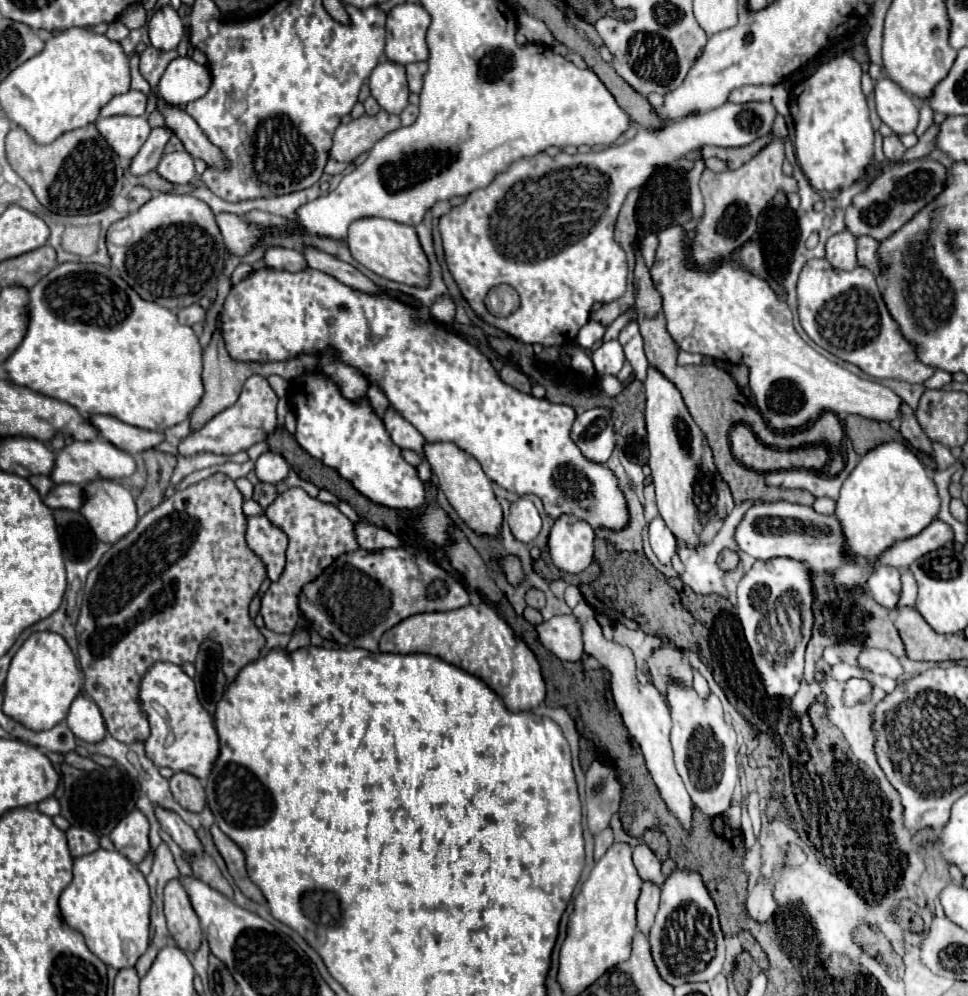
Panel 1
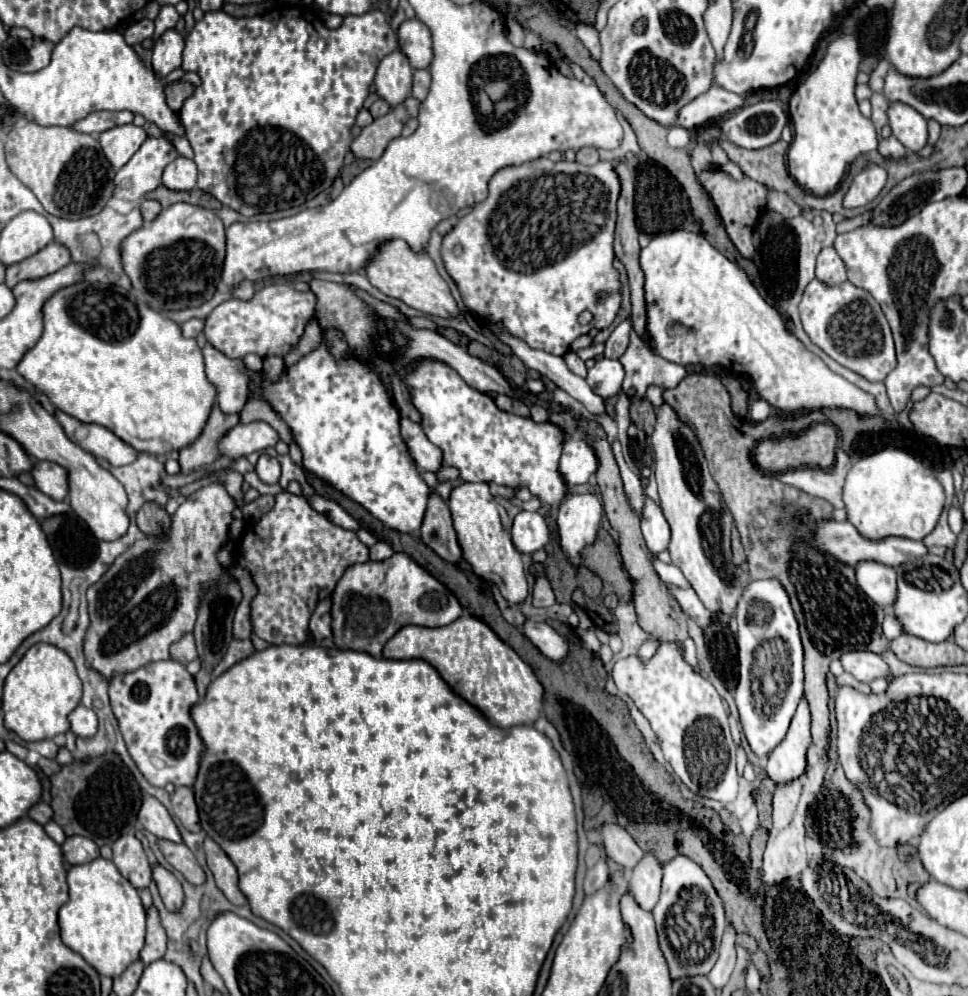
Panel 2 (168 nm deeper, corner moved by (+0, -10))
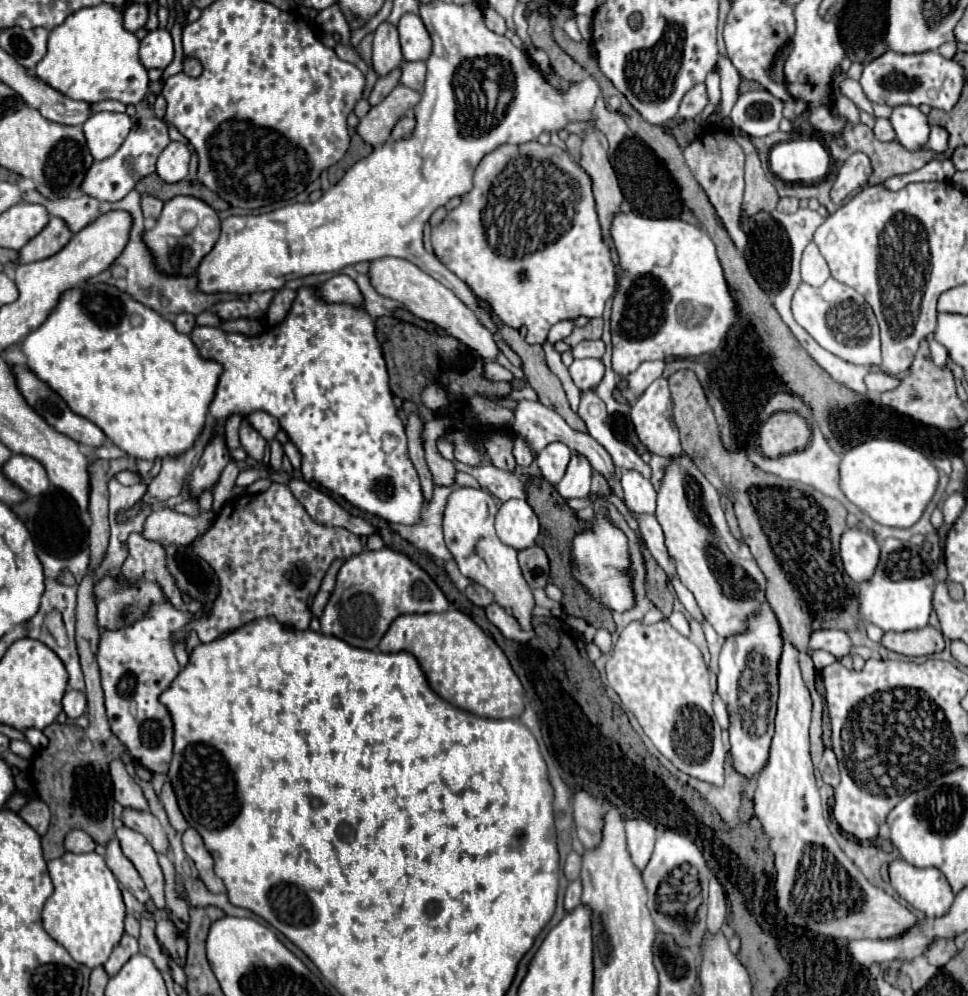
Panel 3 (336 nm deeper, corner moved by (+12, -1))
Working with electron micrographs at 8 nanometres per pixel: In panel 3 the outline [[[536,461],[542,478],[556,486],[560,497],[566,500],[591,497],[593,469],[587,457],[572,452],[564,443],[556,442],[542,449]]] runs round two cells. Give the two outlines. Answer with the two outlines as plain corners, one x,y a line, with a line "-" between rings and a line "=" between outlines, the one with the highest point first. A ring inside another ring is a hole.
561,442
550,443
545,449
542,449
536,456
542,478
551,485
557,486
565,475
571,454
571,449
=
572,452
565,475
556,486
559,496
566,500
568,498
591,497
592,473
593,469
587,457

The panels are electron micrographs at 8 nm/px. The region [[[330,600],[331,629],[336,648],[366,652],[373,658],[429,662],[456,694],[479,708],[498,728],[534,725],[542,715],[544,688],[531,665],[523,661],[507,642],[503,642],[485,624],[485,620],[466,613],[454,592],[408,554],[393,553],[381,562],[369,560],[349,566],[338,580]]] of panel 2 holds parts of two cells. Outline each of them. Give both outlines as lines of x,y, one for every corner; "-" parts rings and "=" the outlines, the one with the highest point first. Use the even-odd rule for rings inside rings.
393,553
381,562
369,560
349,566
338,580
330,600
336,648
366,652
373,658
382,657
386,642
403,626
446,626
465,612
454,592
404,553
=
464,612
451,624
436,628
403,626
386,642
382,657
429,662
456,694
479,708
498,728
534,725
542,715
544,688
531,665
523,661
507,642
503,642
485,624
485,620
469,613

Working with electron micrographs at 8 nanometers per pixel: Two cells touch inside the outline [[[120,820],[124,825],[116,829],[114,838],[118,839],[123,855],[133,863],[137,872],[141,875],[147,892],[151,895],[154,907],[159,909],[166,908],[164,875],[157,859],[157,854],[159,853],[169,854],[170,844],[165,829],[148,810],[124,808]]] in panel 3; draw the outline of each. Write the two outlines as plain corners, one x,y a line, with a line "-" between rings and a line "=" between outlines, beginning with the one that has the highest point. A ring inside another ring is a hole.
124,808
120,819
129,829
142,833
156,854
169,854
170,844
161,823
148,810
=
126,825
116,829
114,838
118,839
123,855
133,863
145,887
154,907
166,908
164,896
164,875
157,859
157,854
142,833
127,828

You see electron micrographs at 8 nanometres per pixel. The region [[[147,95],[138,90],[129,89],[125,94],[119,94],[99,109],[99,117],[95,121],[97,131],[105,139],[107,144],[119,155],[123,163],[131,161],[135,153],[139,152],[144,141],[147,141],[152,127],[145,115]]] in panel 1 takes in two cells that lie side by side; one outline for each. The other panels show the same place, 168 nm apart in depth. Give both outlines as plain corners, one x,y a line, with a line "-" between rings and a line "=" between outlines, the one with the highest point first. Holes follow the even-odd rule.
129,89
125,94
119,94
99,109
99,117
108,116
144,116
147,95
138,90
=
146,115
98,117
94,124
123,163
135,157
152,130

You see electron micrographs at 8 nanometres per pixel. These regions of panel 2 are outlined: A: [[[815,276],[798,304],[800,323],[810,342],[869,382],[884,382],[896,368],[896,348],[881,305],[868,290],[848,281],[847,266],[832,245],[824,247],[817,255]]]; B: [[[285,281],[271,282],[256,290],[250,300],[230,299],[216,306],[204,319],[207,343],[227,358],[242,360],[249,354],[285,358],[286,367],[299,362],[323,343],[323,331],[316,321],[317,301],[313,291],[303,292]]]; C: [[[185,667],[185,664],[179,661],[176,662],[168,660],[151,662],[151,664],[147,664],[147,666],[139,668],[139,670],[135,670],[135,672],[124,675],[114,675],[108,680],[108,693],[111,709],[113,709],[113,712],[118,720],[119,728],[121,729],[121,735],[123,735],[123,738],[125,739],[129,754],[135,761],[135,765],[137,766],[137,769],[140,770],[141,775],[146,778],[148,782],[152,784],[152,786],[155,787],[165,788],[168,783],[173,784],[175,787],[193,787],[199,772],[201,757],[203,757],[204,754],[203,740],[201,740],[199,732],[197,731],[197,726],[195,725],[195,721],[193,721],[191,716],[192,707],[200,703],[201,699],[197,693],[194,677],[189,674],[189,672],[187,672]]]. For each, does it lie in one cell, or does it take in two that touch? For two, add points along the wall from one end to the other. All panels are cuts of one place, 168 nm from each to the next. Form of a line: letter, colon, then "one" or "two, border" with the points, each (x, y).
A: two, border (815, 277), (831, 285), (847, 281)
B: two, border (315, 321), (312, 320), (304, 328), (302, 335), (288, 352), (286, 359)
C: one

